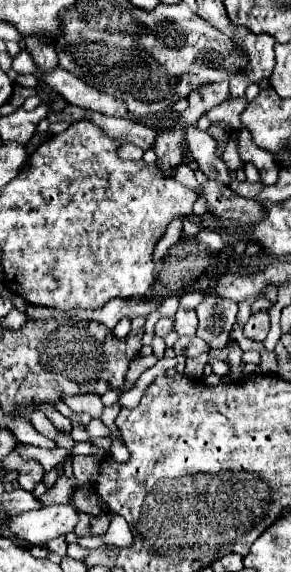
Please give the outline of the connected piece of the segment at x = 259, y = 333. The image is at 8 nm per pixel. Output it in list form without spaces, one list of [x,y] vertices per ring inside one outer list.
[[[258,311],[254,313],[248,323],[244,325],[244,335],[248,339],[254,339],[254,341],[264,341],[266,335],[270,331],[270,317],[268,317],[268,311]]]

